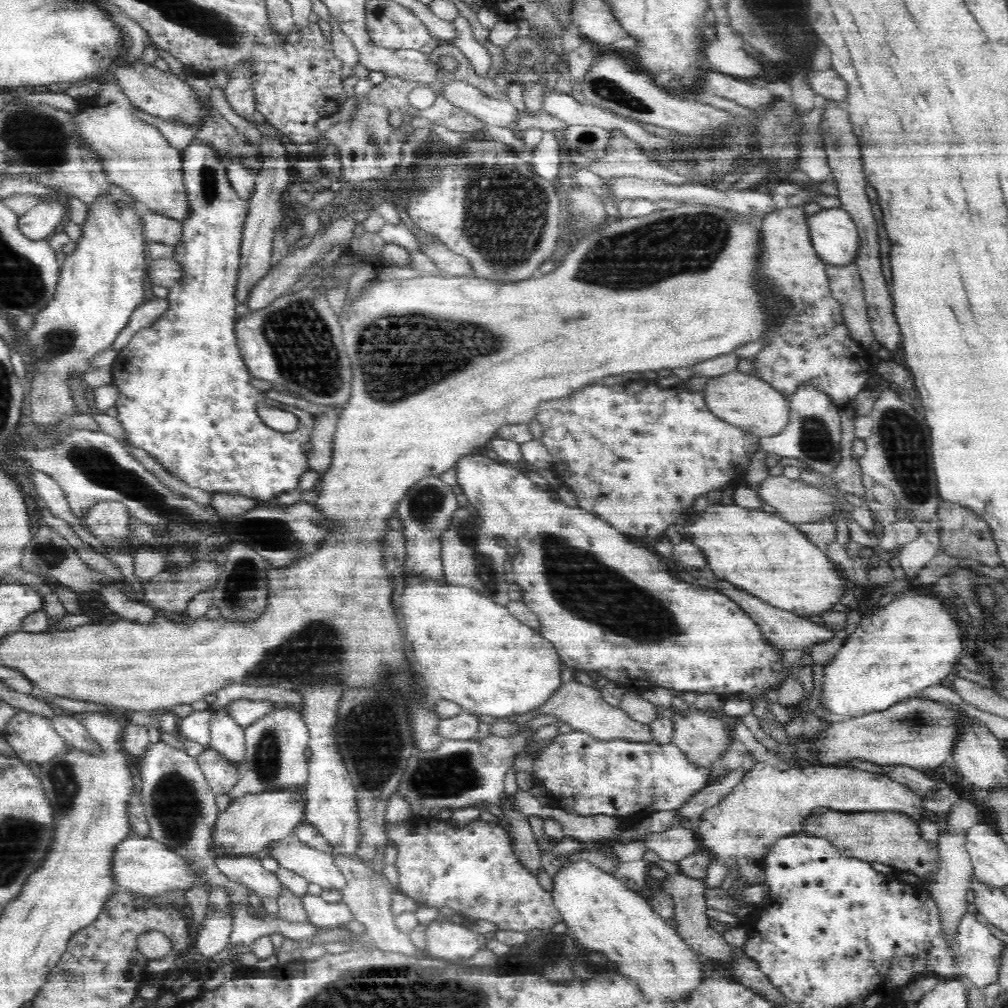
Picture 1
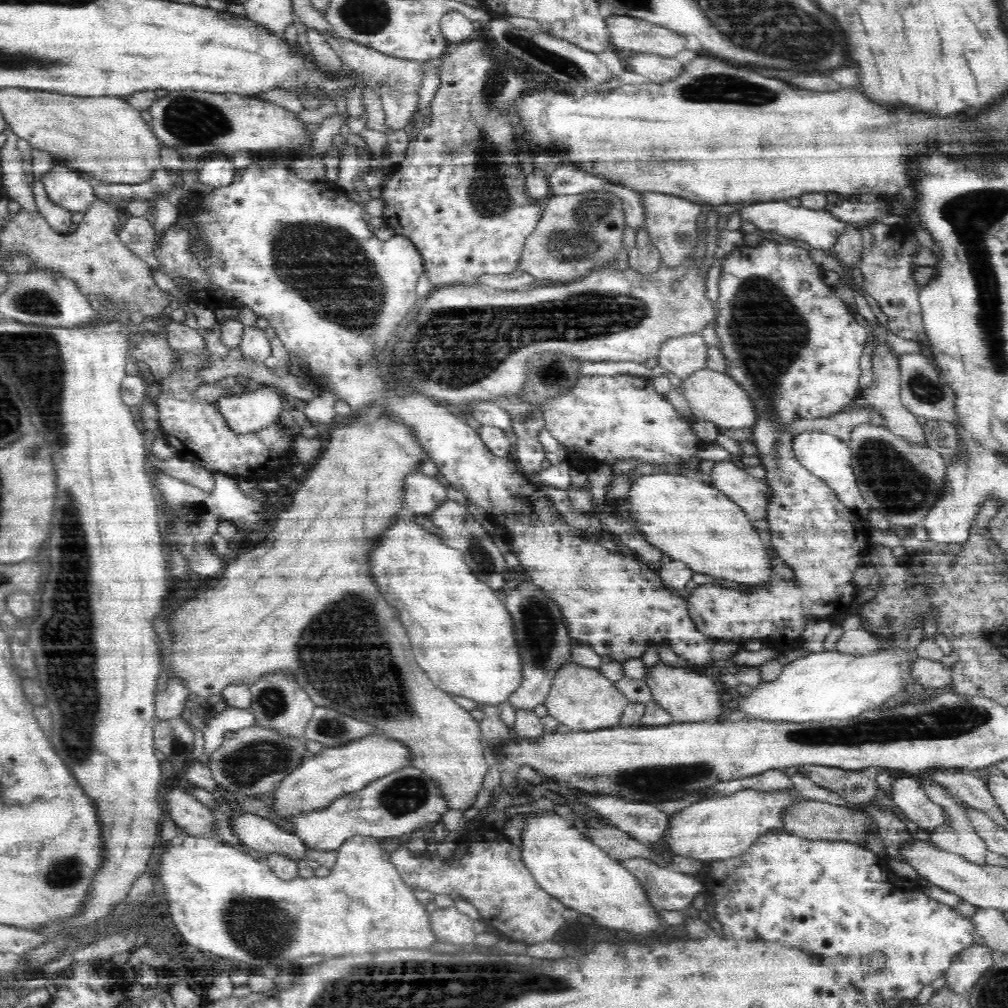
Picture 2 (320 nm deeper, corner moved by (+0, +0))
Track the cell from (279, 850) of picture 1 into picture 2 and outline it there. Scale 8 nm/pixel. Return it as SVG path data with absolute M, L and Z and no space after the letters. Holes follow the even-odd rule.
M245 813L234 818L233 830L246 847L267 855L284 856L294 862L308 859L310 848L295 832L286 832L276 823L258 815Z

